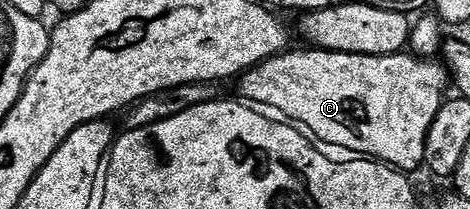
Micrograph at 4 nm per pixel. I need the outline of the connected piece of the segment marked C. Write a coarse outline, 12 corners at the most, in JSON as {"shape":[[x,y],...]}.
{"shape":[[288,49],[238,98],[320,144],[422,168],[446,66]]}

